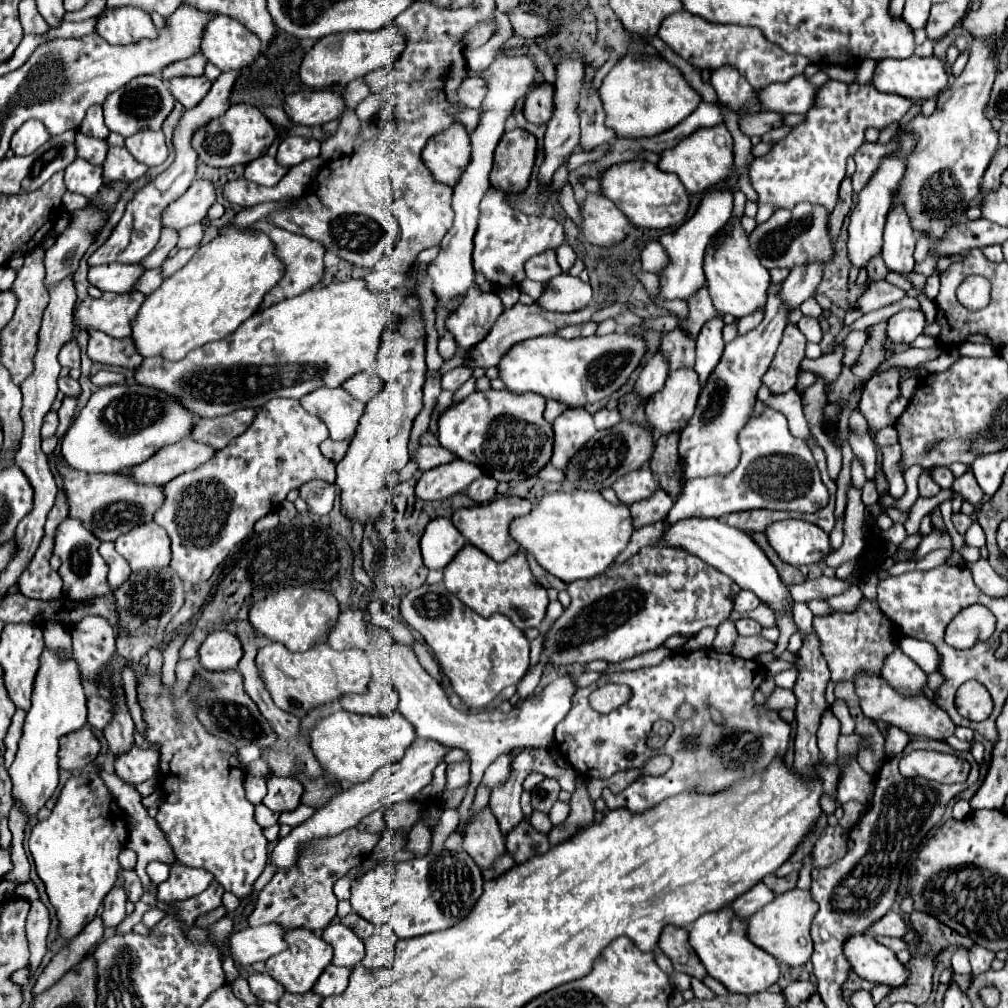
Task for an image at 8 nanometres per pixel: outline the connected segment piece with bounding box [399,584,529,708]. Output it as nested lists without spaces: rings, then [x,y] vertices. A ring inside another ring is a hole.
[[[423,584],[401,600],[401,618],[417,630],[433,650],[443,674],[469,708],[491,704],[497,694],[517,684],[529,668],[529,640],[503,614],[481,618],[443,584]]]

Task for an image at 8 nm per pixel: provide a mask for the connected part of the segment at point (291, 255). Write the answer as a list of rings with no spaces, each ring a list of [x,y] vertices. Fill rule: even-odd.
[[[261,220],[261,222],[255,222],[253,228],[257,230],[263,230],[277,246],[277,254],[279,258],[283,260],[285,264],[285,276],[283,280],[277,284],[277,288],[273,288],[267,296],[265,296],[265,302],[261,304],[261,308],[267,308],[275,302],[281,302],[285,298],[293,298],[297,294],[303,294],[305,290],[313,288],[317,282],[321,282],[323,278],[323,254],[325,254],[325,248],[321,244],[317,244],[315,240],[309,240],[305,236],[299,236],[299,234],[291,234],[283,228],[277,228],[277,226],[269,226],[267,220]]]

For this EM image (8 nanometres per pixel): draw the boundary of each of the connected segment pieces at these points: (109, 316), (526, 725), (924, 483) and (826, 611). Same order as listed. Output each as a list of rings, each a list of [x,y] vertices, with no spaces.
[[[105,292],[99,300],[85,298],[75,310],[75,324],[85,330],[97,328],[113,338],[127,338],[131,336],[131,324],[145,298],[147,296],[141,292]]]
[[[371,626],[369,628],[371,636],[373,636],[373,656],[377,656],[377,660],[383,664],[385,674],[391,678],[391,682],[395,684],[397,692],[399,692],[399,712],[415,726],[417,736],[421,738],[431,738],[447,748],[461,748],[467,752],[475,772],[471,772],[471,786],[469,792],[465,796],[465,800],[459,806],[461,818],[467,818],[469,806],[473,802],[475,796],[475,788],[481,782],[485,770],[489,768],[489,764],[495,762],[497,756],[507,754],[515,748],[551,748],[555,742],[555,726],[559,724],[561,718],[567,716],[567,712],[571,710],[571,696],[575,694],[575,678],[573,676],[563,676],[555,682],[551,682],[539,696],[527,698],[523,700],[519,706],[515,706],[511,712],[479,712],[479,714],[465,714],[459,712],[457,708],[453,708],[443,692],[443,688],[437,684],[435,678],[431,678],[421,664],[417,662],[417,656],[411,648],[403,646],[403,644],[393,644],[389,648],[385,648],[385,630]]]
[[[923,472],[923,474],[919,476],[919,494],[921,494],[921,496],[935,496],[939,490],[941,490],[939,484],[935,484],[933,478],[931,478],[927,472]]]
[[[807,602],[809,604],[809,608],[811,608],[811,612],[815,614],[815,616],[831,616],[831,614],[835,614],[835,608],[831,608],[827,602]]]

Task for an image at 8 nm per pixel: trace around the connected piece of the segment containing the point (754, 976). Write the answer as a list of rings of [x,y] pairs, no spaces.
[[[727,908],[725,912],[705,914],[697,918],[689,932],[689,944],[701,958],[703,966],[707,968],[707,974],[719,980],[729,992],[735,992],[735,994],[765,992],[779,978],[777,960],[749,940],[747,922],[735,916],[731,908]]]

